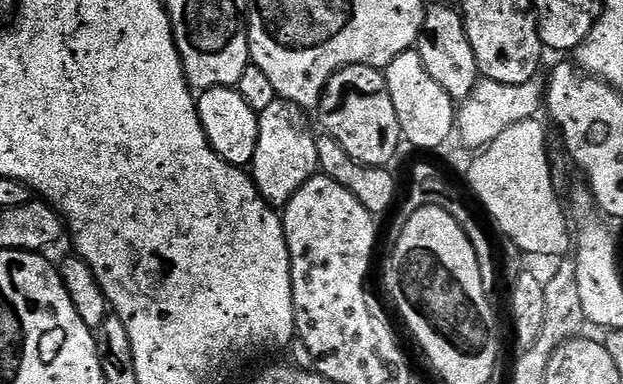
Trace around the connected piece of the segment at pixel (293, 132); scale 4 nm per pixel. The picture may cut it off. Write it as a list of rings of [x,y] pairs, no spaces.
[[[277,97],[259,112],[259,141],[251,164],[251,178],[259,193],[274,209],[283,209],[299,193],[301,186],[318,174],[318,136],[313,135],[306,108]]]

